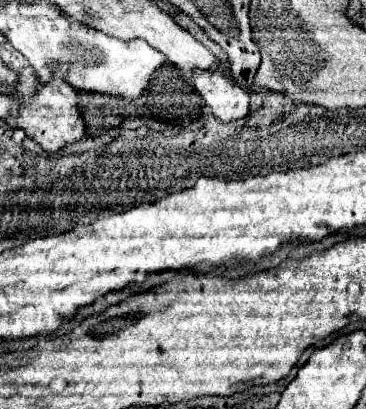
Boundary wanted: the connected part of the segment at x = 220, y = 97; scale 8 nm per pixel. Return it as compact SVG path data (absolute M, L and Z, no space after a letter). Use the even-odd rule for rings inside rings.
M196 68L192 76L192 86L218 120L232 122L248 114L250 100L246 90L236 86L228 76L214 70Z

